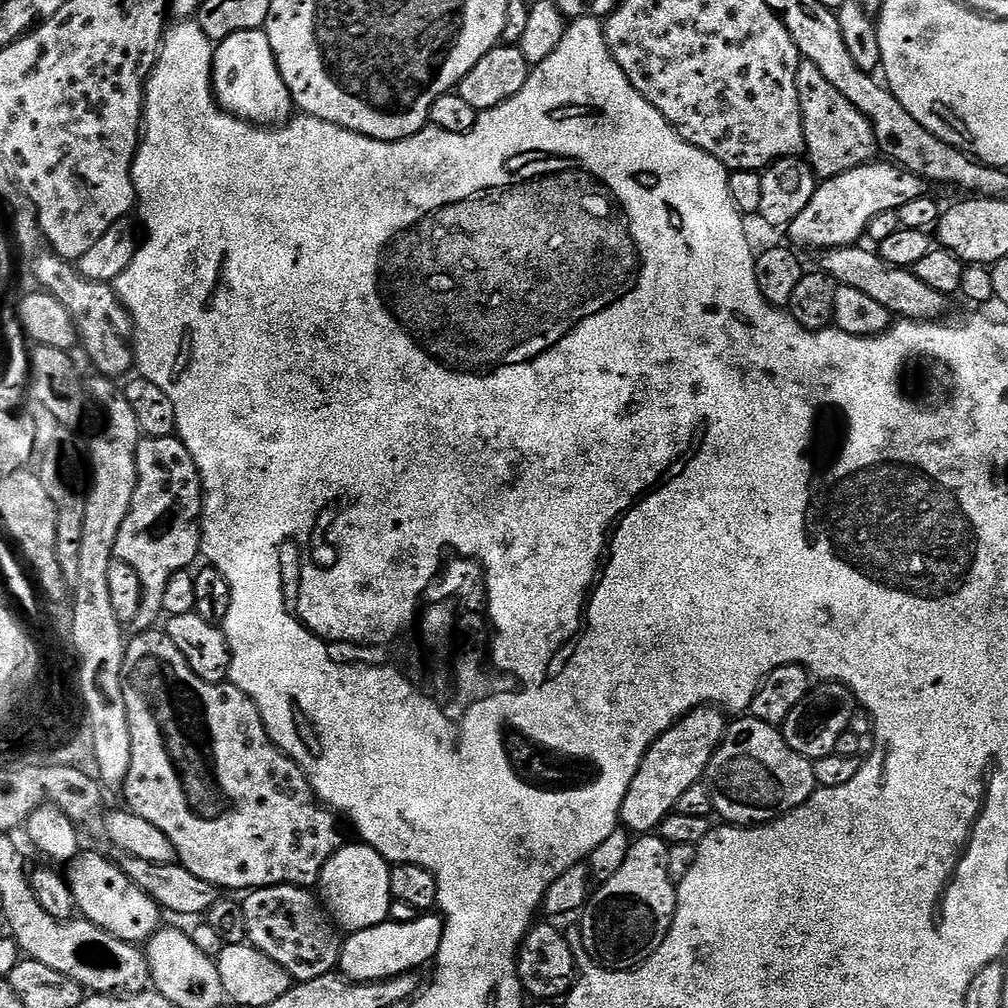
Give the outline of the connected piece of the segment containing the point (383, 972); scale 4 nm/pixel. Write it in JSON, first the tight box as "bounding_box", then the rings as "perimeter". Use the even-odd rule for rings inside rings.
{"bounding_box":[339,914,443,984],"perimeter":[[[420,914],[414,921],[401,924],[385,922],[361,932],[351,933],[343,941],[340,950],[339,971],[347,976],[349,981],[358,984],[416,972],[427,960],[428,963],[435,961],[443,933],[443,919],[436,914]]]}

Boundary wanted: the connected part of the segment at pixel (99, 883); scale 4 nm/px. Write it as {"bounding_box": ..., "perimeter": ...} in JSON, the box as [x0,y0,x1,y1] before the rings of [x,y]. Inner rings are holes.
{"bounding_box":[66,850,162,946],"perimeter":[[[84,850],[71,857],[68,866],[66,879],[68,887],[72,890],[71,900],[83,919],[106,930],[114,938],[137,946],[143,945],[160,930],[162,926],[160,905],[154,903],[138,886],[134,886],[130,878],[126,878],[119,863],[112,861],[111,864],[106,857]]]}

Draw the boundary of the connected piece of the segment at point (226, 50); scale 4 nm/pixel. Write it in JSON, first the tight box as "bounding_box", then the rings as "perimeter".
{"bounding_box":[212,29,294,126],"perimeter":[[[265,29],[239,31],[217,43],[212,58],[212,89],[218,105],[240,120],[261,126],[285,123],[294,105],[289,88],[277,68]]]}

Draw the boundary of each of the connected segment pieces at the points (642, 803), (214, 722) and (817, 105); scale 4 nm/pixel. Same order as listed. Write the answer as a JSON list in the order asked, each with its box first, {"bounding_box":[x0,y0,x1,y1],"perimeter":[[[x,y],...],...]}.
[{"bounding_box":[620,706,726,834],"perimeter":[[[701,706],[687,712],[673,728],[663,732],[648,747],[620,807],[620,824],[629,833],[648,834],[659,829],[664,818],[672,815],[682,793],[703,781],[710,758],[724,737],[725,727],[726,716],[721,709]]]},{"bounding_box":[122,630,341,893],"perimeter":[[[149,630],[136,632],[127,641],[122,666],[122,690],[126,698],[126,718],[130,722],[130,768],[124,778],[122,795],[127,811],[138,814],[138,818],[146,818],[153,826],[158,826],[166,838],[170,838],[170,846],[174,846],[177,861],[194,878],[202,878],[202,882],[210,882],[215,888],[232,892],[247,893],[257,888],[269,888],[275,884],[296,884],[299,888],[311,889],[320,879],[320,872],[327,860],[341,843],[340,832],[336,829],[337,817],[319,800],[314,798],[312,787],[308,785],[308,775],[293,760],[277,748],[273,740],[269,740],[268,731],[260,717],[258,706],[231,682],[211,684],[202,682],[194,670],[178,654],[178,646],[170,642],[167,631]]]},{"bounding_box":[796,59,878,181],"perimeter":[[[801,59],[796,81],[804,127],[804,152],[817,177],[826,181],[838,174],[846,174],[846,170],[869,163],[878,149],[874,130],[862,110],[857,110],[847,98],[842,98],[842,94],[838,94],[838,90],[822,78],[822,70],[818,70],[814,62]]]}]

